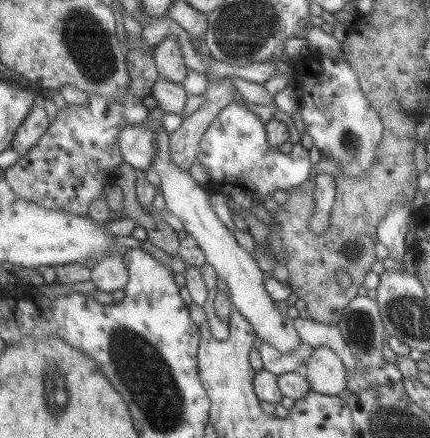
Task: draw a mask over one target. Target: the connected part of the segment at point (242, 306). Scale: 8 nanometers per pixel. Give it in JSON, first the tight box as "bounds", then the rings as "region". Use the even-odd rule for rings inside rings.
{"bounds":[152,126,301,355],"region":[[[162,126],[157,129],[157,135],[155,135],[157,152],[152,163],[161,181],[160,187],[166,211],[182,222],[183,230],[187,236],[194,239],[196,246],[204,254],[204,260],[216,272],[218,280],[224,281],[226,288],[228,288],[228,294],[230,294],[230,303],[236,312],[249,323],[255,337],[258,337],[262,343],[271,345],[282,355],[289,353],[289,351],[295,351],[301,341],[295,330],[293,319],[288,318],[285,312],[280,313],[276,309],[275,302],[268,297],[264,289],[265,276],[258,268],[256,261],[252,260],[251,255],[236,243],[231,229],[226,228],[216,218],[209,202],[210,191],[198,185],[190,177],[188,171],[182,171],[169,160],[168,136]]]}

